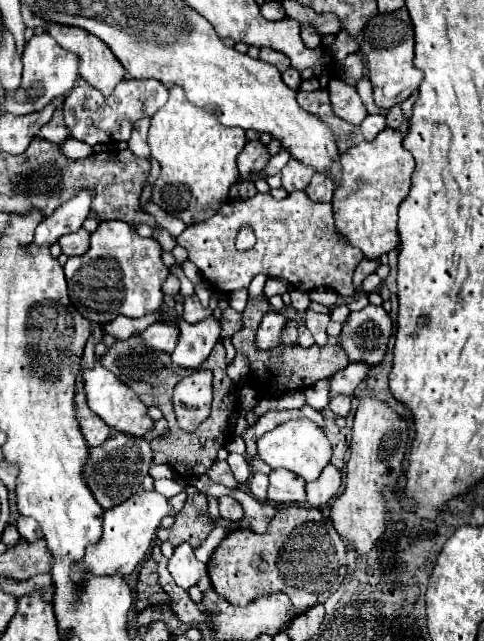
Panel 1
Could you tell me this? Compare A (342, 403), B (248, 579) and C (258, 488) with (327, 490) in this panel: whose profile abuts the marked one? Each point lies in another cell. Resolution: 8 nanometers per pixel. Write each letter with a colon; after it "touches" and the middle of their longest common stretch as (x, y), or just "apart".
A: apart
B: touches (312, 506)
C: apart

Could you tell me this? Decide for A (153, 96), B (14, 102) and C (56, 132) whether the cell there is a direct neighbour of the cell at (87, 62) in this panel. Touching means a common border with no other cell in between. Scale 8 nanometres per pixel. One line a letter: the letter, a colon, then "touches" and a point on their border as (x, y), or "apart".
A: touches (99, 89)
B: touches (67, 51)
C: apart

